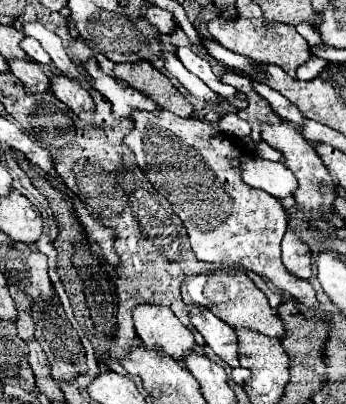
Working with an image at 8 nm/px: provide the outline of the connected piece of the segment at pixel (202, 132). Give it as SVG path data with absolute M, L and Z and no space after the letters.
M158 109L158 113L134 113L134 129L128 133L124 143L134 151L138 167L148 175L150 183L158 191L162 191L162 171L188 169L186 173L176 173L178 185L192 189L190 193L198 193L198 203L192 199L172 195L168 191L172 209L182 219L192 251L200 261L214 263L218 267L244 267L260 277L268 277L280 291L292 295L298 303L314 309L318 305L316 291L308 281L298 281L290 277L286 269L282 269L280 261L280 241L288 229L288 215L282 203L268 193L258 189L250 189L242 185L238 171L232 169L230 157L238 157L238 153L250 155L244 147L236 147L232 137L216 131L212 125L196 119L182 119L166 109Z

